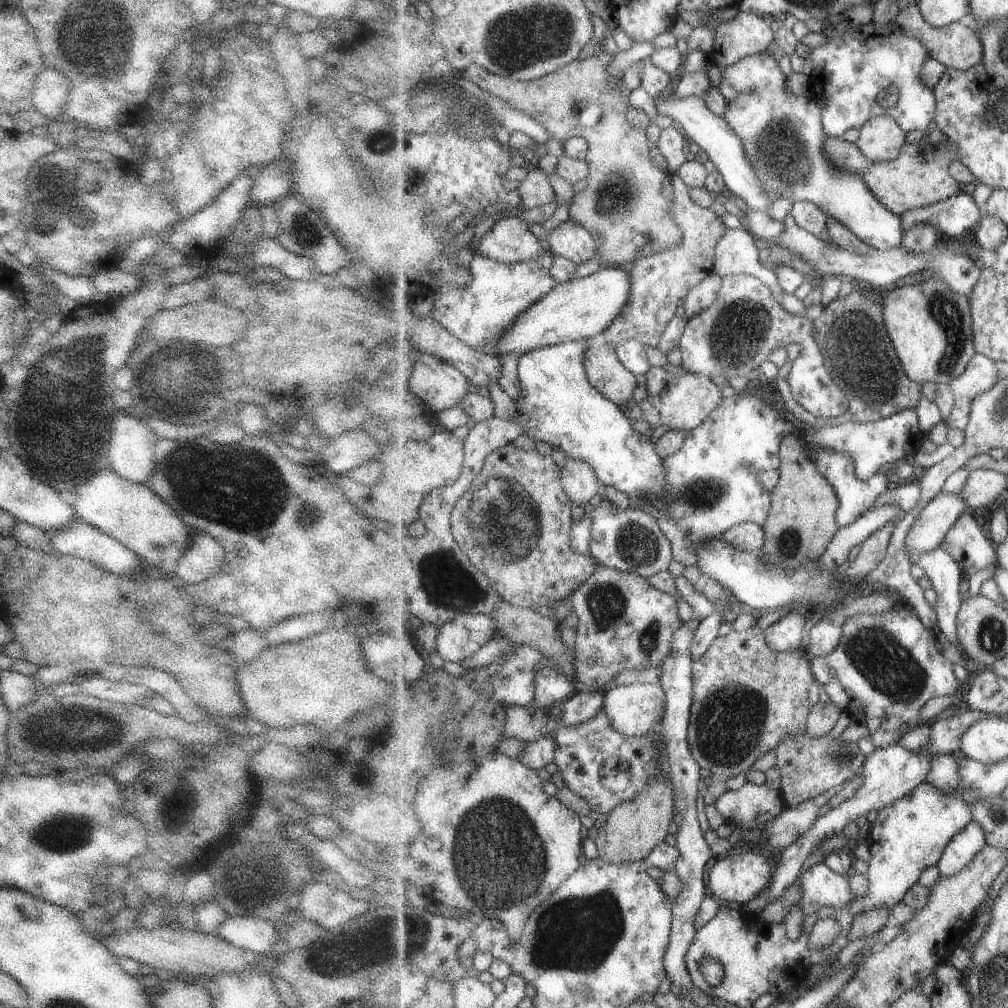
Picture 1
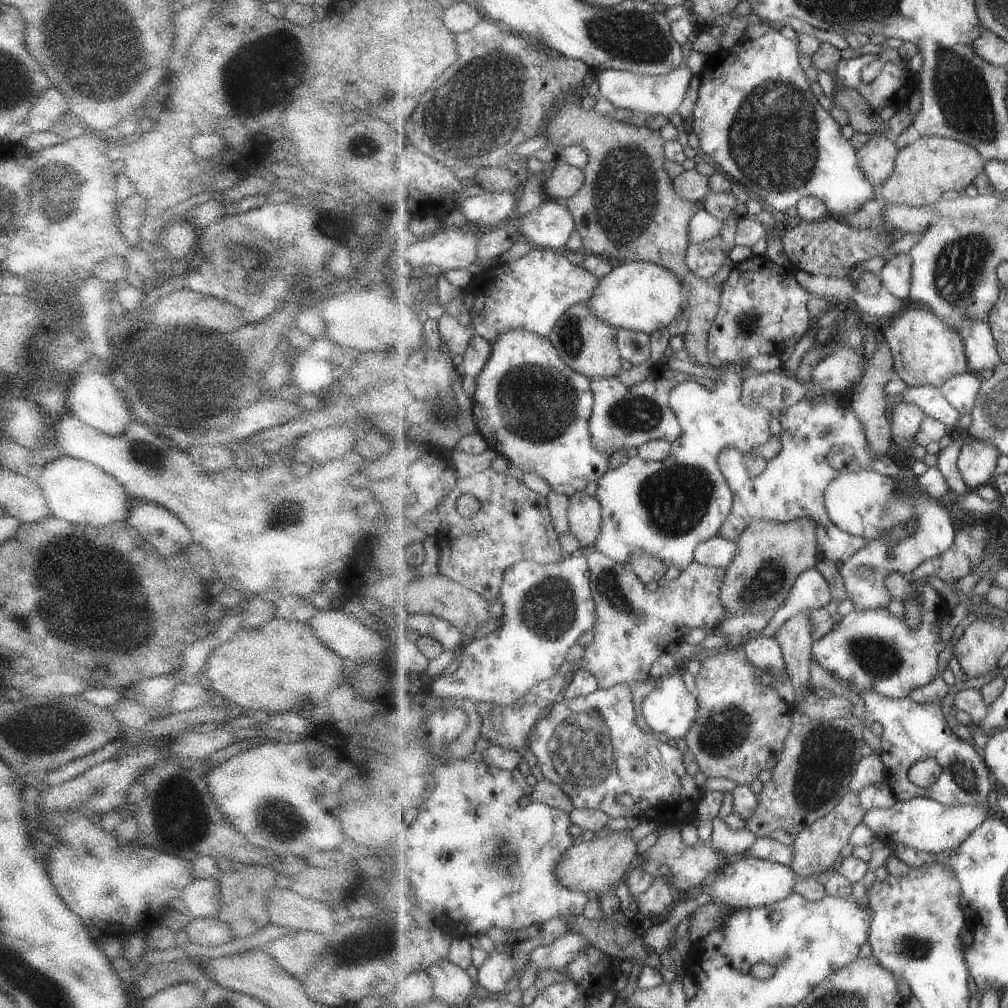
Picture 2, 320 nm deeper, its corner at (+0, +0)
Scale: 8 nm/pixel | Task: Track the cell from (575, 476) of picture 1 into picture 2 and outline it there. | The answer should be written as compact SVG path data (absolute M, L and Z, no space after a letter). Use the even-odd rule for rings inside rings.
M582 491L569 499L567 509L569 532L580 543L581 551L591 551L602 527L601 503Z

